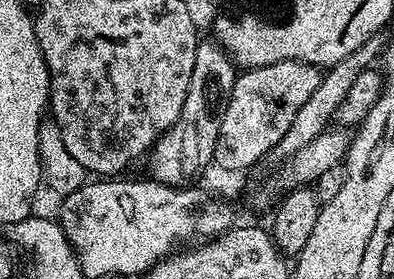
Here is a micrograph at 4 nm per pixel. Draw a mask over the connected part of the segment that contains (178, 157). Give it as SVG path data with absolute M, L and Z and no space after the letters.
M198 41L195 52L195 68L191 84L187 88L187 100L183 100L183 112L175 125L157 139L153 149L147 155L152 181L164 186L185 188L197 174L200 166L213 162L215 144L219 140L219 128L227 112L229 93L235 88L239 70L219 49L216 41Z

